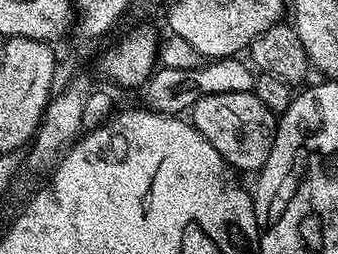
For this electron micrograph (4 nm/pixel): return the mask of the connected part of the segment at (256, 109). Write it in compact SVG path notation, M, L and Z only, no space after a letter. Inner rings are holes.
M253 90L246 92L216 92L203 94L194 103L194 127L213 147L222 154L231 168L239 172L262 170L270 148L276 138L275 112L259 101Z

